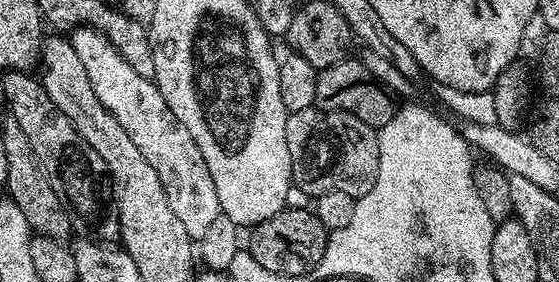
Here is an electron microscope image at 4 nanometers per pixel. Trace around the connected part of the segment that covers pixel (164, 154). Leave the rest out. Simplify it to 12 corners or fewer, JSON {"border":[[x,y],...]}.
{"border":[[98,29],[67,39],[99,103],[155,167],[187,235],[222,212],[156,84]]}

